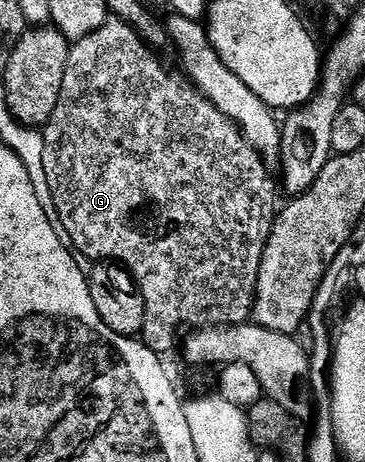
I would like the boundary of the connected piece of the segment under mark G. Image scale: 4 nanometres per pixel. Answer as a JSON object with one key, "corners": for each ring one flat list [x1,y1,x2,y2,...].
{"corners":[[109,18,100,28,93,30,93,34,74,41,69,62,65,66,65,82,61,82,61,94,57,98,57,110,53,110,53,118,49,118,41,131,45,142,45,187,51,191,51,200,55,203,54,215,57,217,58,227,80,257,88,256,88,261,91,262,118,262,130,272,145,302,141,342,149,350,166,354,174,348,176,351,181,340,179,328,229,328,232,324,245,324,252,319,261,254,277,215,277,184,276,181,275,184,271,181,271,176,267,173,270,172,268,165,264,164,255,149,248,146,247,139,239,133,234,120,221,114,221,110,213,106,213,102,206,100,190,80,182,75,174,76,155,57,155,52,156,49,142,40,130,24,114,18]]}

